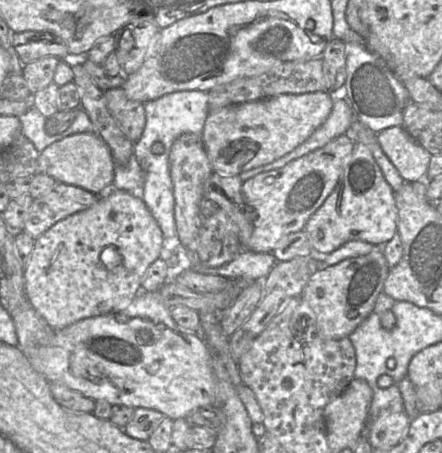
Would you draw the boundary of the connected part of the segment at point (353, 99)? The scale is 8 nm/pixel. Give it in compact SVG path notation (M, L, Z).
M352 34L345 40L345 54L346 81L342 94L336 95L331 113L326 121L304 143L290 153L272 163L240 174L243 183L260 173L280 169L291 161L324 147L340 135L350 133L355 118L376 134L386 128L403 125L403 111L410 100L404 83L393 74L381 58L366 47L357 34Z

